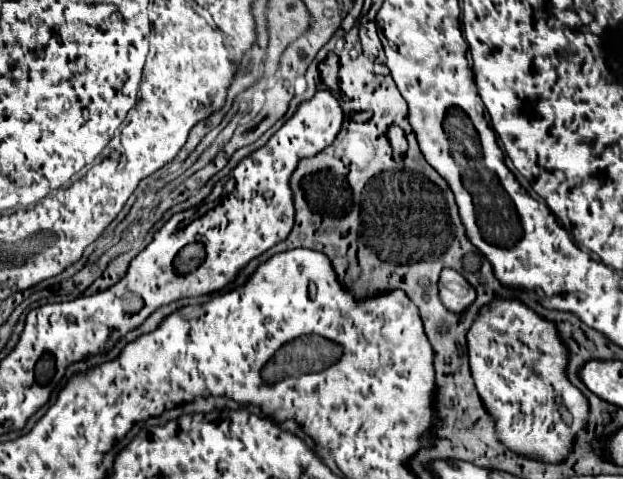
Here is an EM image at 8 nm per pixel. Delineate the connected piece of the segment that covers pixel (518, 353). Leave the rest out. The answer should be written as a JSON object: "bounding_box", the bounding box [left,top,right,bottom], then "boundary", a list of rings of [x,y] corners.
{"bounding_box":[467,298,589,462],"boundary":[[[497,298],[491,306],[483,308],[481,314],[475,318],[467,336],[467,344],[469,344],[471,372],[487,412],[497,420],[499,440],[513,452],[525,454],[529,458],[539,458],[545,462],[563,460],[571,450],[575,432],[587,420],[589,404],[585,396],[565,376],[567,348],[559,340],[553,322],[545,322],[533,310],[529,310],[525,304],[517,300],[511,302]]]}

